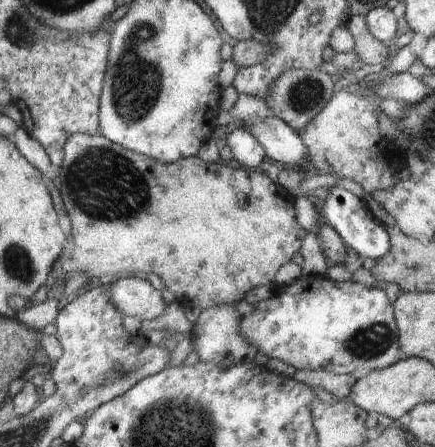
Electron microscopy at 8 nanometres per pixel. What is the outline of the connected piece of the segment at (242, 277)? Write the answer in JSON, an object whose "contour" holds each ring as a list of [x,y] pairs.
{"contour":[[[79,133],[72,137],[66,146],[66,165],[62,168],[59,180],[62,183],[61,189],[68,215],[73,223],[73,239],[70,240],[66,255],[54,266],[51,277],[56,281],[66,278],[69,281],[73,276],[84,274],[91,278],[103,277],[104,275],[116,275],[118,273],[135,273],[136,275],[149,275],[154,273],[159,276],[167,290],[175,295],[176,300],[189,308],[211,308],[216,304],[234,305],[244,301],[244,295],[253,289],[270,286],[274,283],[274,278],[278,270],[291,259],[295,253],[299,252],[302,242],[306,237],[306,232],[297,222],[294,203],[296,198],[289,194],[281,185],[271,181],[267,175],[253,171],[253,169],[231,169],[220,164],[220,161],[206,163],[198,156],[184,158],[183,160],[163,164],[151,157],[137,155],[123,145],[113,143],[111,139],[103,134],[86,135]]]}

